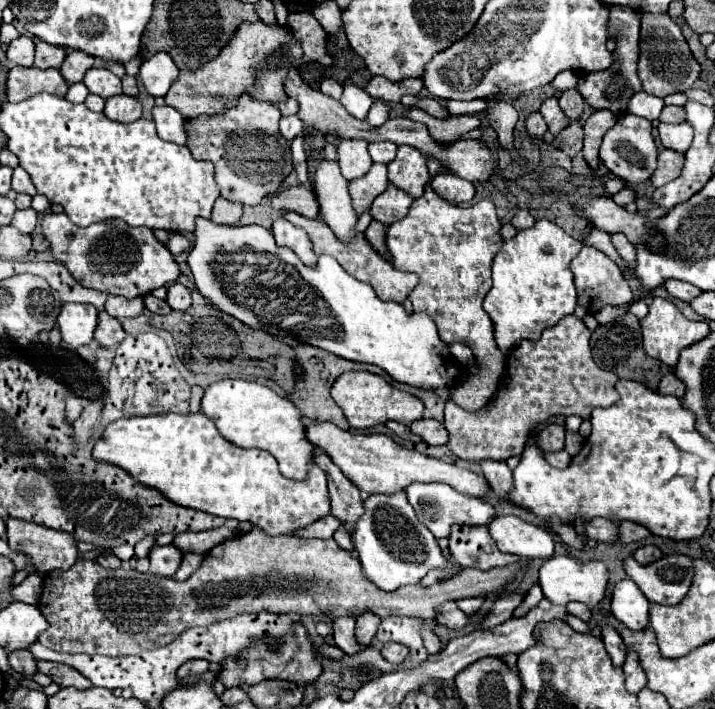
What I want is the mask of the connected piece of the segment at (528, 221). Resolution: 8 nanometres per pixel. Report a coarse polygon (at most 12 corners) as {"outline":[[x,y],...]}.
{"outline":[[519,209],[511,219],[517,231],[533,227],[535,219],[527,209]]}

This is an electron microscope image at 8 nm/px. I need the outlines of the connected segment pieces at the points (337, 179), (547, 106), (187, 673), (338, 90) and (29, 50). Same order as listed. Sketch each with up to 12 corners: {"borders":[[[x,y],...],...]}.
{"borders":[[[319,161],[315,193],[323,221],[341,241],[357,215],[337,161]],[[555,97],[545,99],[539,111],[547,129],[559,135],[569,125]],[[193,659],[177,669],[179,681],[197,677],[209,669],[203,659]],[[323,79],[321,93],[339,99],[343,93],[335,79]],[[21,35],[9,45],[7,59],[33,67],[33,39]]]}

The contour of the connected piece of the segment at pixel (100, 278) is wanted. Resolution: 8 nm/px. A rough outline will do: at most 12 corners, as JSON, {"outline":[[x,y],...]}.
{"outline":[[41,221],[87,289],[143,297],[181,271],[151,229]]}

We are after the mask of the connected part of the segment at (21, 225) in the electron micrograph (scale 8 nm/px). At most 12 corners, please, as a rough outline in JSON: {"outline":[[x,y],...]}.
{"outline":[[35,209],[15,211],[11,225],[21,233],[33,233]]}

